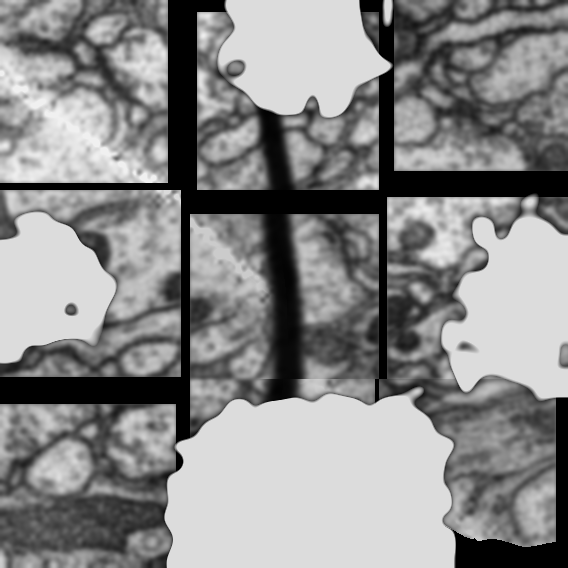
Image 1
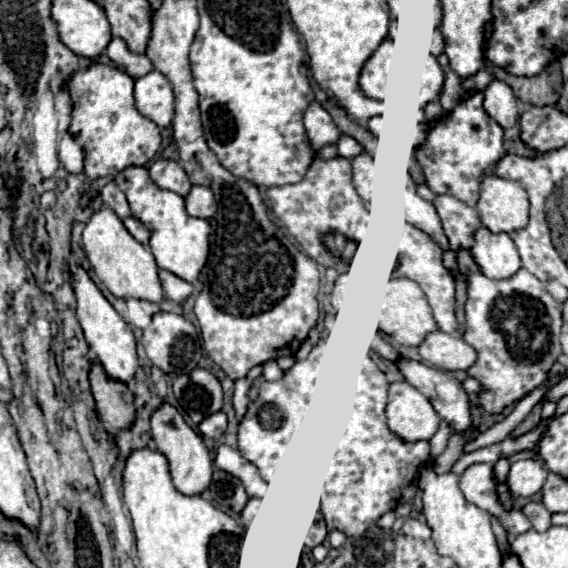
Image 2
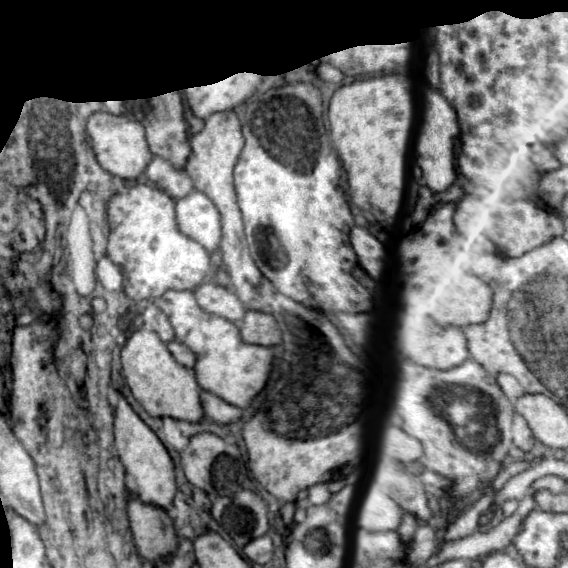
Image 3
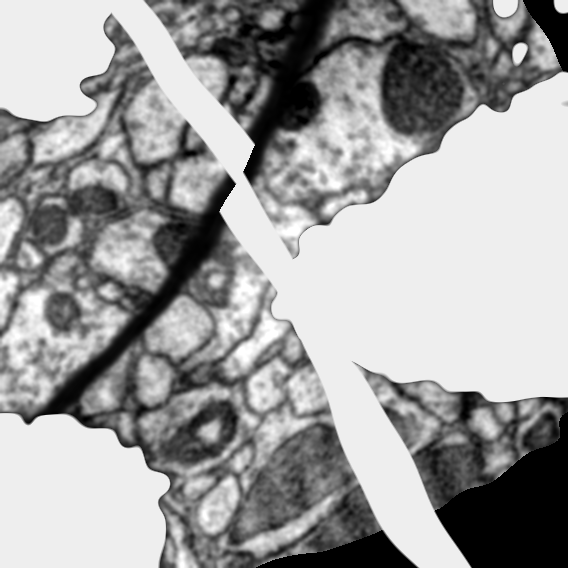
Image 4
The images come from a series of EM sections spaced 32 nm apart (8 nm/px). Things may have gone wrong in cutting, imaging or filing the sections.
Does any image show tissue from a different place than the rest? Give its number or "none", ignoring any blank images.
none

